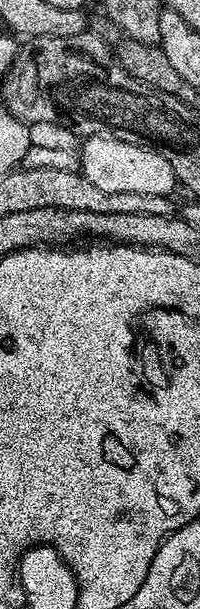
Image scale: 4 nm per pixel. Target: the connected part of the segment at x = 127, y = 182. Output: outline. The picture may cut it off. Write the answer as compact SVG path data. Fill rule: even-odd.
M99 134L103 136L91 136L83 144L83 149L77 152L77 168L83 173L93 186L106 192L136 192L137 194L161 194L171 196L174 188L177 188L177 179L173 166L163 157L158 147L147 142L140 142L135 138L124 138L119 134Z

